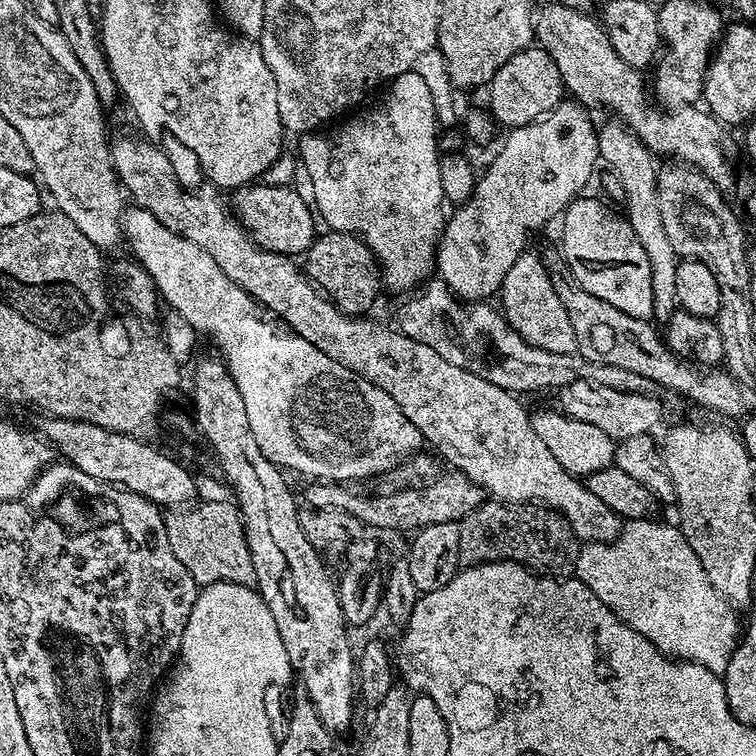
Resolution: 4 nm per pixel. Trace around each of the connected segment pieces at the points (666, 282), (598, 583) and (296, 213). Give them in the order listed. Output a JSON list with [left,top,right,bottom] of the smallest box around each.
[[598,119,681,322],[579,520,738,677],[234,182,316,258]]

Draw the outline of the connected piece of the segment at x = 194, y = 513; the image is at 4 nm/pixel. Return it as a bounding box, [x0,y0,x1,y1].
[163,498,256,585]

